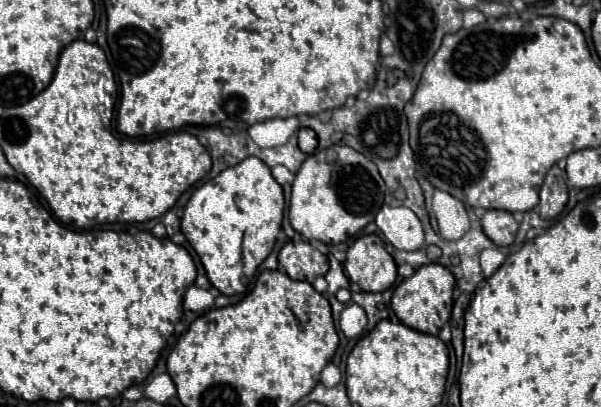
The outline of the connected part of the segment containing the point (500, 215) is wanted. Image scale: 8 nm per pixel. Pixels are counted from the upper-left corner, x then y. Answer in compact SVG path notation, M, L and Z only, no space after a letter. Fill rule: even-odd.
M489 209L483 219L481 219L481 227L485 231L485 235L499 247L503 245L511 245L515 241L515 233L519 229L517 219L513 217L513 213L509 211L497 211L497 209Z

